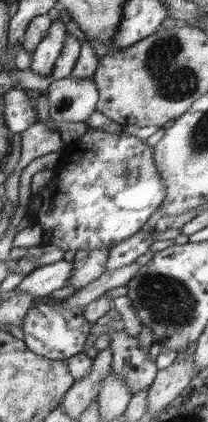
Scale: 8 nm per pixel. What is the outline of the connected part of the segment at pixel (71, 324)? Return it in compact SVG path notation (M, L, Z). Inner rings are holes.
M44 295L37 306L31 307L20 328L24 331L25 345L41 357L66 361L84 350L87 336L90 335L89 323L84 318L84 307L60 309L64 300L54 300Z

